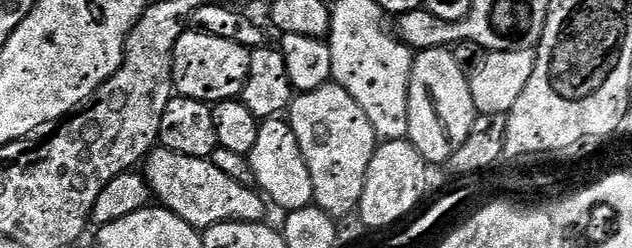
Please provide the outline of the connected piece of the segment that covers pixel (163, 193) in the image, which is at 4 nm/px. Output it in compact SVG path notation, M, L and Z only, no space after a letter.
M157 146L143 161L143 175L145 183L149 185L152 199L160 207L169 208L179 218L183 218L183 222L187 222L198 230L230 222L235 224L260 224L266 219L266 197L257 188L239 186L239 182L235 182L235 178L227 178L227 174L223 174L223 170L219 170L219 166L215 166L212 159L191 158L187 154L175 154L171 150Z

